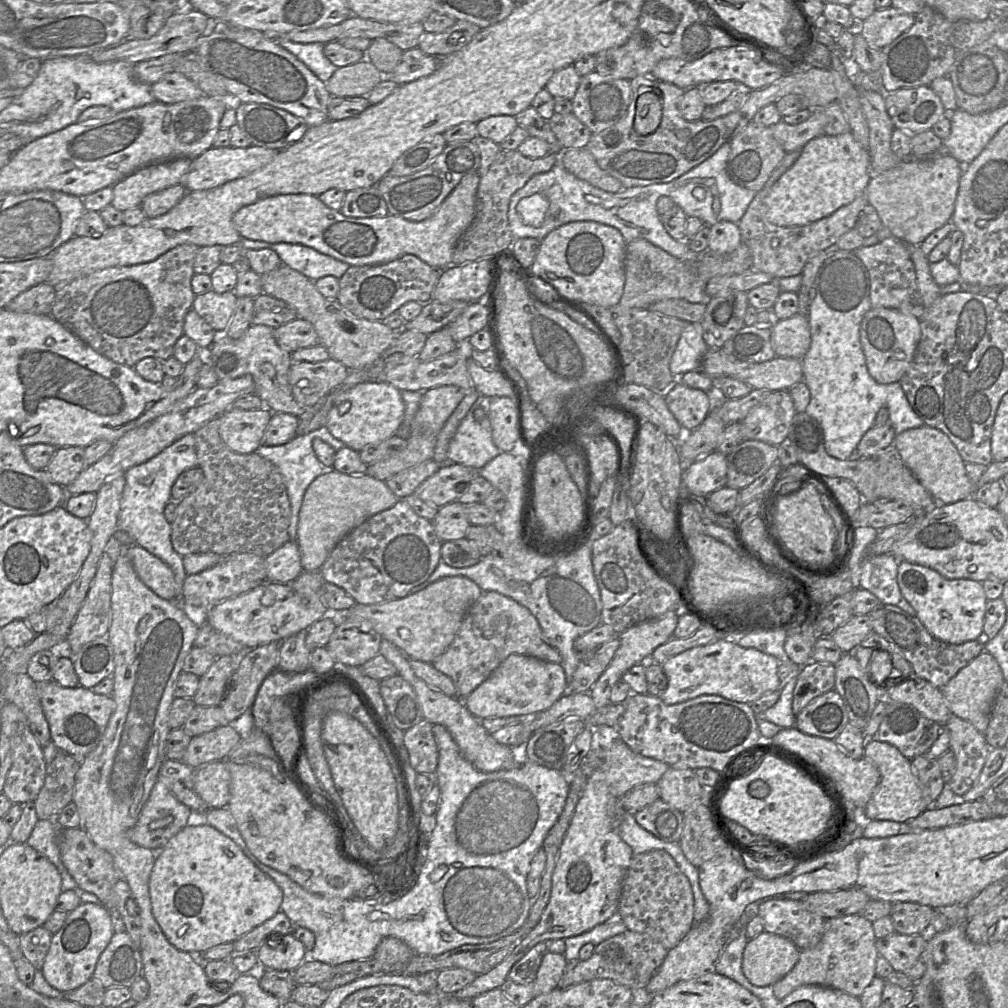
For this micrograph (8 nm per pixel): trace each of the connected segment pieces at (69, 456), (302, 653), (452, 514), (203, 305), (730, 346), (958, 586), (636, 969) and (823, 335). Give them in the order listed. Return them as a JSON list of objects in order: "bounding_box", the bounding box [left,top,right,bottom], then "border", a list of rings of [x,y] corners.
[{"bounding_box":[45,447,86,488],"border":[[[85,447],[57,448],[45,468],[54,482],[65,488],[86,468],[84,448]]]},{"bounding_box":[278,633,311,672],"border":[[[305,633],[292,635],[280,642],[278,668],[285,672],[310,669],[311,650],[305,642]]]},{"bounding_box":[431,501,470,543],"border":[[[457,501],[439,508],[431,522],[437,538],[442,543],[465,538],[470,526],[465,505]]]},{"bounding_box":[192,290,237,332],"border":[[[211,290],[196,295],[192,309],[216,332],[226,332],[237,305],[233,292],[216,293]]]},{"bounding_box":[720,326,776,363],"border":[[[744,326],[720,349],[743,362],[762,363],[776,357],[771,343],[771,327]]]},{"bounding_box":[897,561,987,644],"border":[[[900,561],[897,582],[902,596],[915,609],[916,617],[936,639],[949,644],[982,639],[987,598],[982,583],[971,579],[947,579],[937,571]]]},{"bounding_box":[558,930,668,989],"border":[[[626,930],[598,944],[588,960],[577,959],[568,962],[558,988],[568,988],[594,979],[611,979],[630,989],[646,988],[667,953],[668,949],[660,942],[645,934]]]},{"bounding_box":[802,251,923,460],"border":[[[836,251],[821,265],[812,287],[815,297],[808,313],[811,344],[802,358],[803,382],[811,395],[805,413],[821,424],[827,454],[839,460],[851,458],[882,407],[888,409],[888,421],[896,435],[923,426],[899,382],[878,384],[868,373],[860,342],[860,323],[871,305],[869,276],[861,260],[853,251]]]}]

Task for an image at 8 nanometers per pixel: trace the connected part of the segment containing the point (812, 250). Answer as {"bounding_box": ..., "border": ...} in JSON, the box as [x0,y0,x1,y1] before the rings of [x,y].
{"bounding_box":[737,149,868,281],"border":[[[802,149],[787,152],[773,170],[764,187],[758,191],[750,202],[746,212],[737,223],[741,241],[745,243],[753,258],[753,268],[771,275],[775,281],[780,278],[801,274],[805,263],[817,253],[829,248],[846,232],[855,228],[858,216],[868,204],[866,194],[858,196],[853,202],[840,207],[831,215],[804,226],[781,227],[770,223],[765,217],[764,199],[771,187],[787,171],[800,156]]]}

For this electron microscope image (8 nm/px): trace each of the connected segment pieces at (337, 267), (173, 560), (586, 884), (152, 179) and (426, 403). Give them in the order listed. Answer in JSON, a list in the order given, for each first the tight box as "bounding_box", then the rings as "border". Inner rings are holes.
[{"bounding_box":[238,238,350,281],"border":[[[242,238],[238,245],[243,250],[273,250],[281,259],[282,264],[300,272],[312,281],[316,281],[324,276],[334,276],[340,279],[350,267],[345,262],[300,244],[272,244]]]},{"bounding_box":[118,433,197,588],"border":[[[189,433],[176,440],[159,454],[148,461],[133,466],[125,472],[125,486],[122,493],[120,511],[118,514],[118,528],[126,532],[135,544],[165,562],[172,570],[179,588],[182,587],[187,576],[183,566],[183,556],[178,554],[171,543],[171,524],[164,516],[166,504],[171,499],[171,488],[177,477],[184,471],[197,467],[196,443],[193,433]],[[154,474],[150,485],[140,481]]]},{"bounding_box":[454,768,633,999],"border":[[[597,768],[588,777],[560,847],[552,876],[550,900],[540,921],[501,963],[488,972],[477,975],[472,983],[454,994],[456,998],[470,999],[500,988],[513,965],[539,942],[578,936],[605,922],[618,911],[623,881],[633,857],[632,848],[616,831],[618,811],[620,799],[610,793],[605,773]]]},{"bounding_box":[111,158,192,212],"border":[[[178,158],[154,163],[127,175],[113,185],[111,204],[124,212],[141,206],[143,199],[168,187],[182,184],[192,159]]]},{"bounding_box":[367,385,467,481],"border":[[[446,385],[425,390],[422,393],[419,409],[411,424],[411,435],[406,440],[406,448],[385,460],[368,465],[367,475],[381,481],[386,481],[404,469],[433,459],[437,436],[453,411],[466,396],[467,391],[455,385]]]}]

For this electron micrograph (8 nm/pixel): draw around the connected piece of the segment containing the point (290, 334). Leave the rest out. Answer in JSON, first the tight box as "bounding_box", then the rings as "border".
{"bounding_box":[274,318,320,353],"border":[[[296,318],[274,329],[278,345],[289,353],[300,348],[320,345],[313,325],[304,319]]]}

